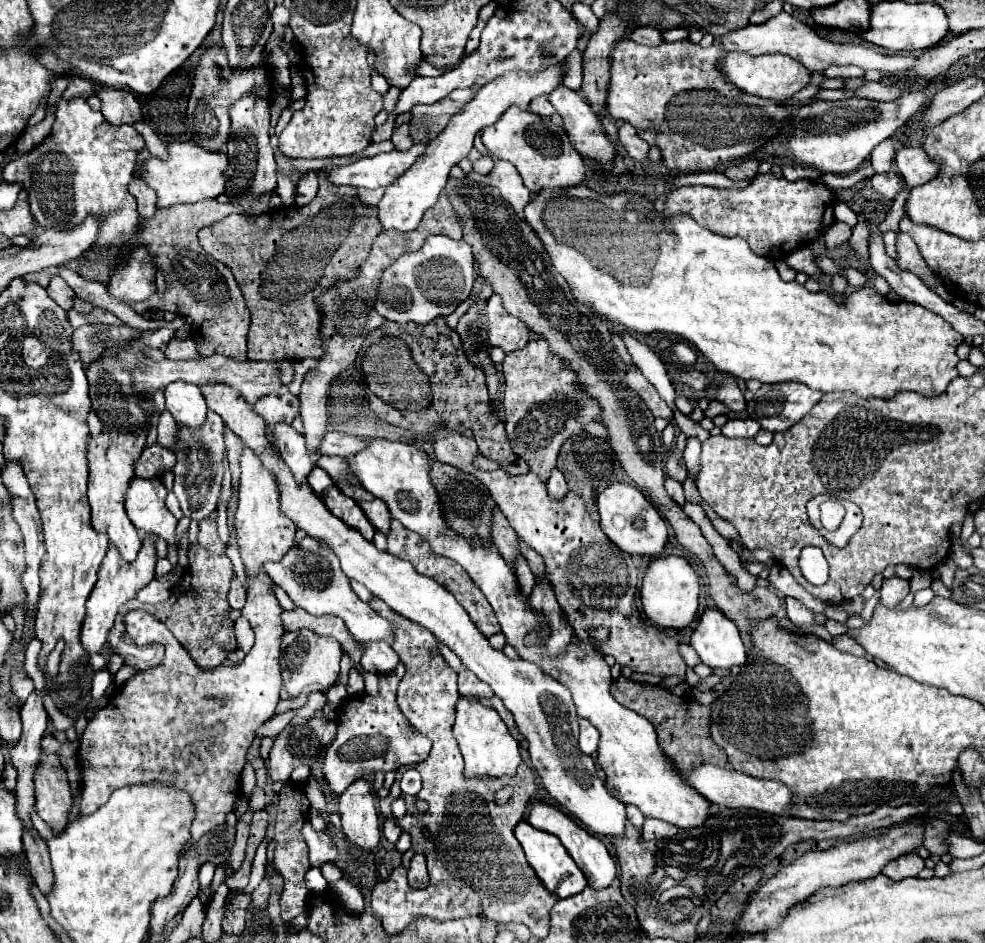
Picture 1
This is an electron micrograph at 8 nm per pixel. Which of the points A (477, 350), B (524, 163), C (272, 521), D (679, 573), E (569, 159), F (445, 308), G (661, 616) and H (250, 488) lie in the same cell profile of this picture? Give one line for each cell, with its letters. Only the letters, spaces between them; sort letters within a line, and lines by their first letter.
A
B E
C H
D G
F

